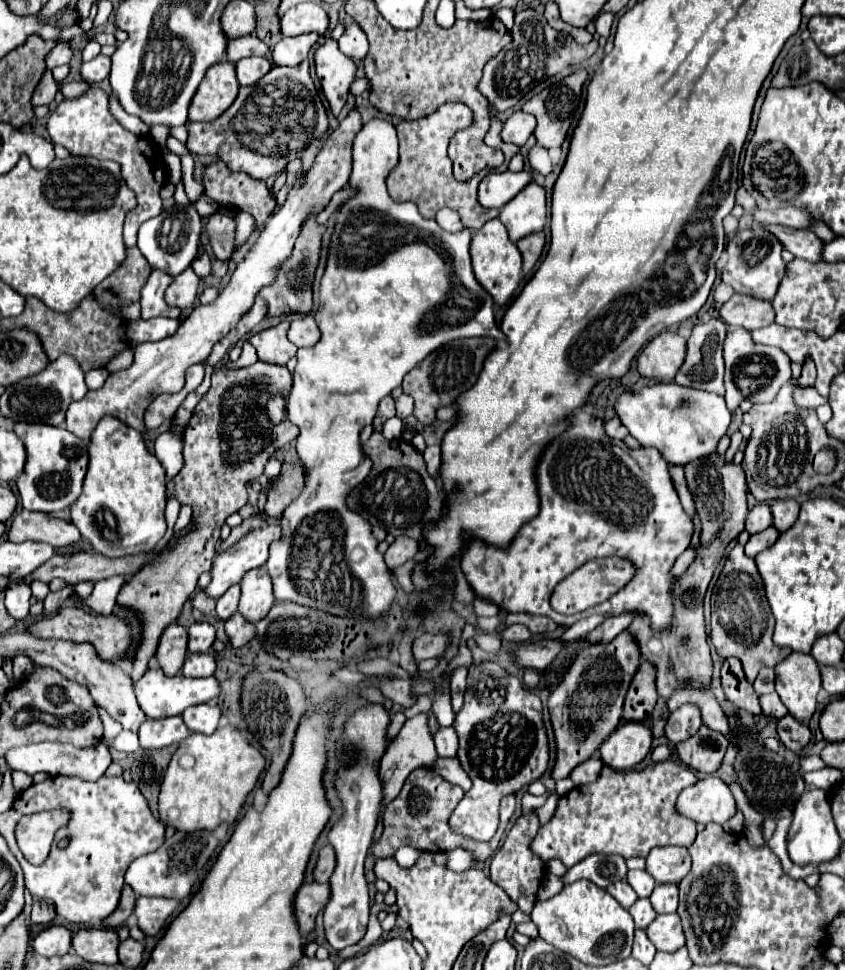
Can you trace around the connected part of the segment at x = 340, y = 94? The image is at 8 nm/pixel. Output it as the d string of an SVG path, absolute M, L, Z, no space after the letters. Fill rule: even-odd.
M326 40L318 46L314 52L314 62L322 90L330 102L330 110L338 116L346 104L350 84L356 78L356 64L340 52L334 40Z

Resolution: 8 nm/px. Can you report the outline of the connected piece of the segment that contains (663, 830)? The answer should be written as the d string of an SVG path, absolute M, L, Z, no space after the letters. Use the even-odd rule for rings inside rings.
M658 762L658 766L646 766L644 770L612 770L610 766L604 766L600 772L600 778L594 784L584 784L574 788L572 792L564 794L558 800L558 808L554 818L544 824L536 838L530 844L530 850L544 862L548 864L550 860L560 860L566 868L572 868L576 862L586 858L588 854L602 852L602 854L618 854L622 858L632 858L632 856L642 856L646 858L648 852L656 846L690 846L696 838L696 824L692 820L686 820L684 816L678 816L674 812L674 804L678 794L686 788L692 786L698 778L694 776L692 770L682 768L676 762Z

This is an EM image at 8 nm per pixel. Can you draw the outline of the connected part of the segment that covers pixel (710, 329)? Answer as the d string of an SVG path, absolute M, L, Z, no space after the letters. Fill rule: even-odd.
M718 318L694 326L692 336L688 338L686 360L674 380L682 386L724 394L722 386L724 336L726 336L726 324Z

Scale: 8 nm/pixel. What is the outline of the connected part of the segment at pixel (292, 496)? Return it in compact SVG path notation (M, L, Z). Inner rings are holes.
M286 463L286 467L281 468L276 486L268 494L264 514L268 518L278 518L282 514L282 510L298 498L298 494L302 492L303 484L303 468L298 464Z

